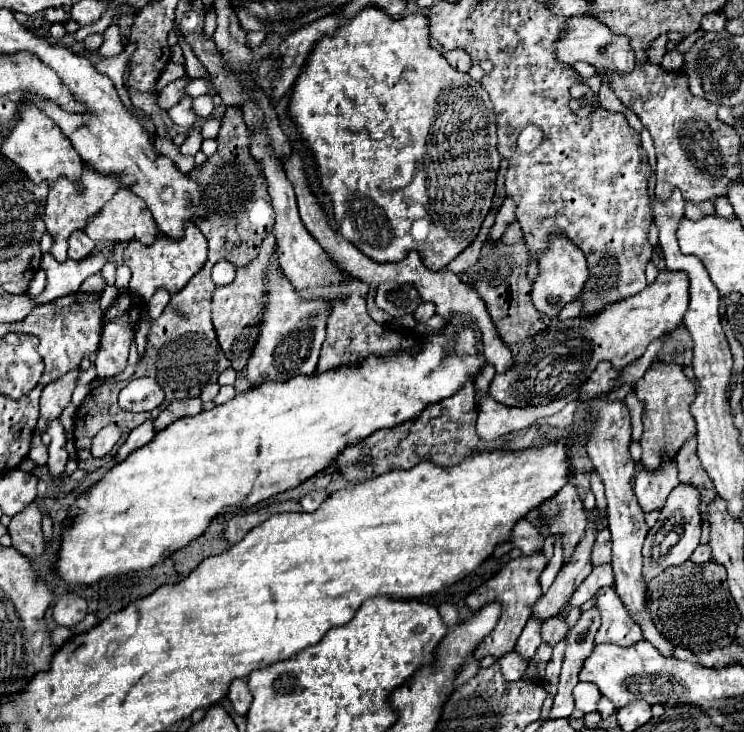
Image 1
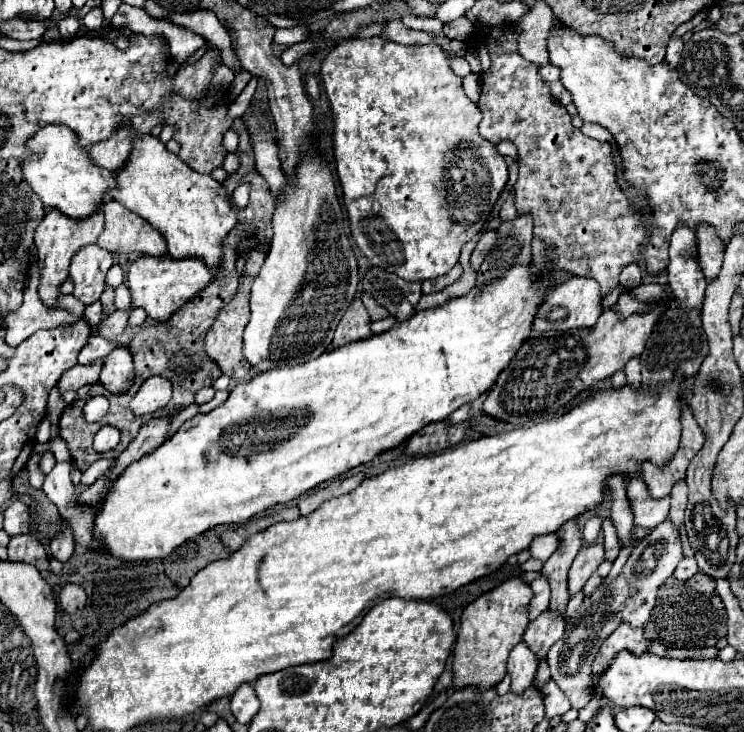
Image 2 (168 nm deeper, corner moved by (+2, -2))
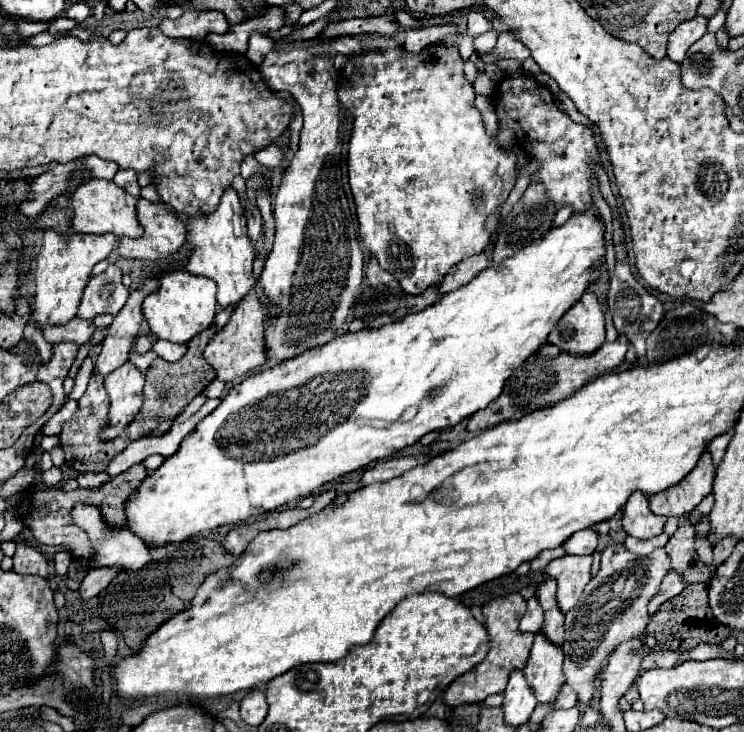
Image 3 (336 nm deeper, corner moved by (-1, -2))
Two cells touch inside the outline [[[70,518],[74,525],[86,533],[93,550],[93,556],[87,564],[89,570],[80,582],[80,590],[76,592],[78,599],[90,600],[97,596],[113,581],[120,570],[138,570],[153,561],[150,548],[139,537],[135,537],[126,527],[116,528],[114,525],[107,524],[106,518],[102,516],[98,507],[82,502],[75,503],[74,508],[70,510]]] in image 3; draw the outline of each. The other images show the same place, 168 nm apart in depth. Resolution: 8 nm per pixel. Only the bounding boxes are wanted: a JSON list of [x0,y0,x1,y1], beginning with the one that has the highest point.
[[70,502,153,570],[76,567,121,600]]

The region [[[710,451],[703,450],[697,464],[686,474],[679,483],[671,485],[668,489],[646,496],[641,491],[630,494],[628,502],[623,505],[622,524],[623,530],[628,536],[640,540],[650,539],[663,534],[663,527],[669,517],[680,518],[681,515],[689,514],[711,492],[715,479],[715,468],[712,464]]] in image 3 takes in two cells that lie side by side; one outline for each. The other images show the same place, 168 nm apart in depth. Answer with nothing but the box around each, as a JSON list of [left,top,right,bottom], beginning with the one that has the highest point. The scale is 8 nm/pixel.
[[648,450,715,517],[621,493,667,540]]

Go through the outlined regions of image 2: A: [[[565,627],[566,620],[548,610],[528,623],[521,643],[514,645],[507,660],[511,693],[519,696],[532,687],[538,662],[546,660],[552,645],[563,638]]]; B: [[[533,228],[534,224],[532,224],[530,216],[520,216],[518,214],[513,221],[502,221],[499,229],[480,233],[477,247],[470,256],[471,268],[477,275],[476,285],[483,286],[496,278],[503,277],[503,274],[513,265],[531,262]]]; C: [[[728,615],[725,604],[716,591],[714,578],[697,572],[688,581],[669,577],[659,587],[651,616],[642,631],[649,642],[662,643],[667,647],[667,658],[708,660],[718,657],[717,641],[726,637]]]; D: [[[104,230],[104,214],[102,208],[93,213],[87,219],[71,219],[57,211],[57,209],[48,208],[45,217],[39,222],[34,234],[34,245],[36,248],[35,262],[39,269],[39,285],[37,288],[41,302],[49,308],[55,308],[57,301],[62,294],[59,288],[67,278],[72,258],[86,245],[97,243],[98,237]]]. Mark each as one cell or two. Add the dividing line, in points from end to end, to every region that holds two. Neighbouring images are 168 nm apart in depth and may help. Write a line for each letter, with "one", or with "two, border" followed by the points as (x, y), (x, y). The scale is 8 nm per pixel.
A: two, border (523, 640), (523, 643), (538, 661)
B: two, border (496, 230), (495, 241), (485, 255), (477, 273)
C: two, border (714, 646), (691, 647), (668, 648)
D: one

